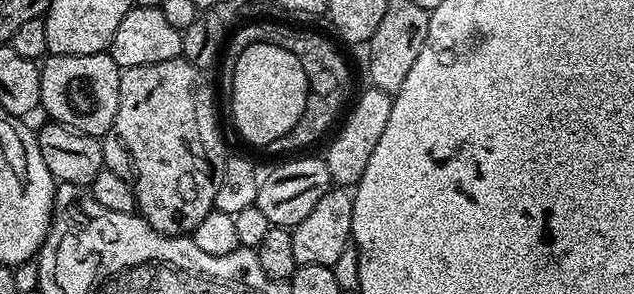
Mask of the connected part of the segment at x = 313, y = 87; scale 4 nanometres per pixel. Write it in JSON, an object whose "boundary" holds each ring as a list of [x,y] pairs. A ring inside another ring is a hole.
{"boundary":[[[247,23],[244,27],[236,29],[235,36],[232,34],[226,40],[225,51],[226,53],[228,51],[228,56],[234,57],[245,53],[245,49],[254,43],[281,45],[281,49],[289,49],[289,53],[293,53],[293,57],[297,57],[297,61],[301,61],[301,69],[305,69],[307,78],[305,109],[301,113],[297,125],[293,125],[293,129],[289,129],[289,133],[285,133],[285,137],[277,137],[277,141],[273,141],[270,146],[272,152],[302,152],[299,151],[302,147],[317,142],[327,130],[330,132],[336,126],[340,116],[344,114],[349,103],[347,94],[351,91],[351,71],[347,68],[342,53],[325,36],[318,35],[315,31],[302,31],[299,27],[290,27],[287,23]]]}

